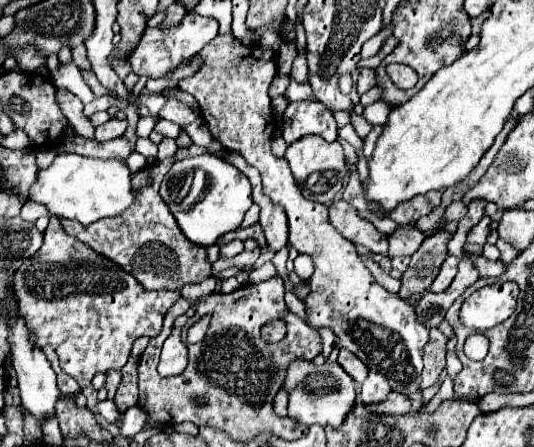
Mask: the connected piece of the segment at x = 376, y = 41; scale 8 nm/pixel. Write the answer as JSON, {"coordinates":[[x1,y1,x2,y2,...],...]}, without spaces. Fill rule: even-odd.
{"coordinates":[[392,23,387,25,385,28,372,37,370,40,365,42,361,50,361,57,363,59,371,58,378,54,384,41,392,35]]}

